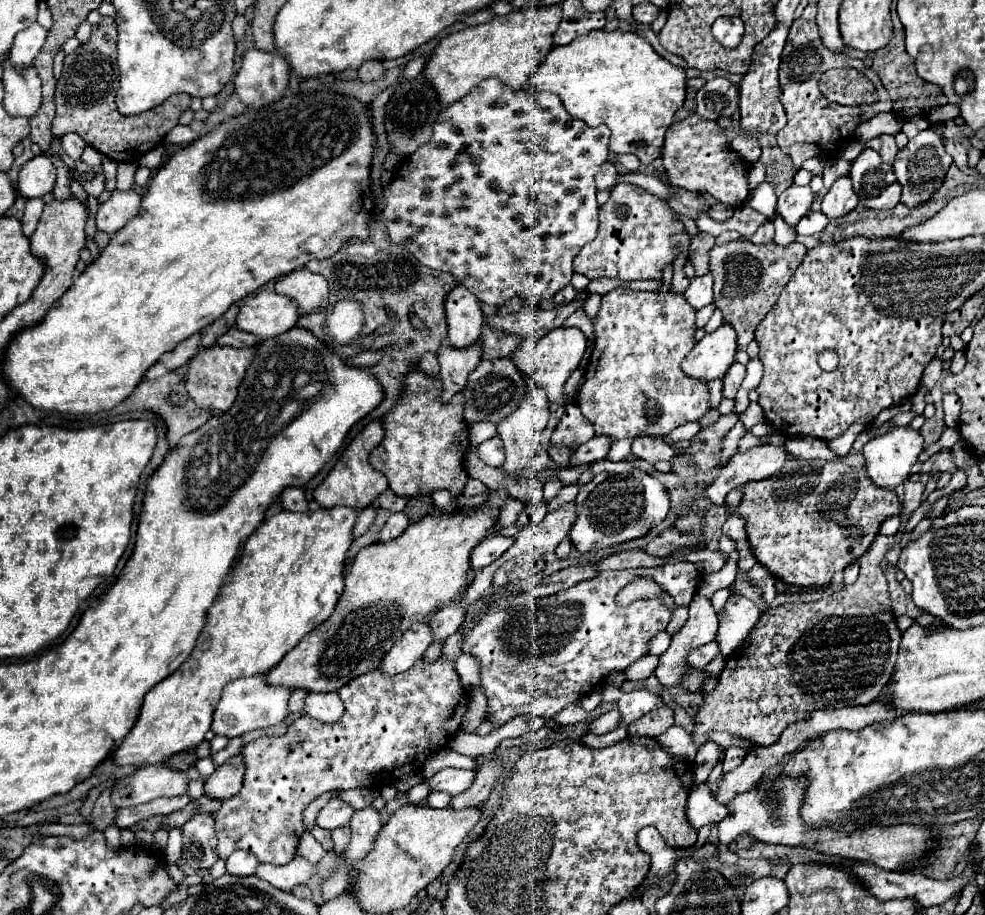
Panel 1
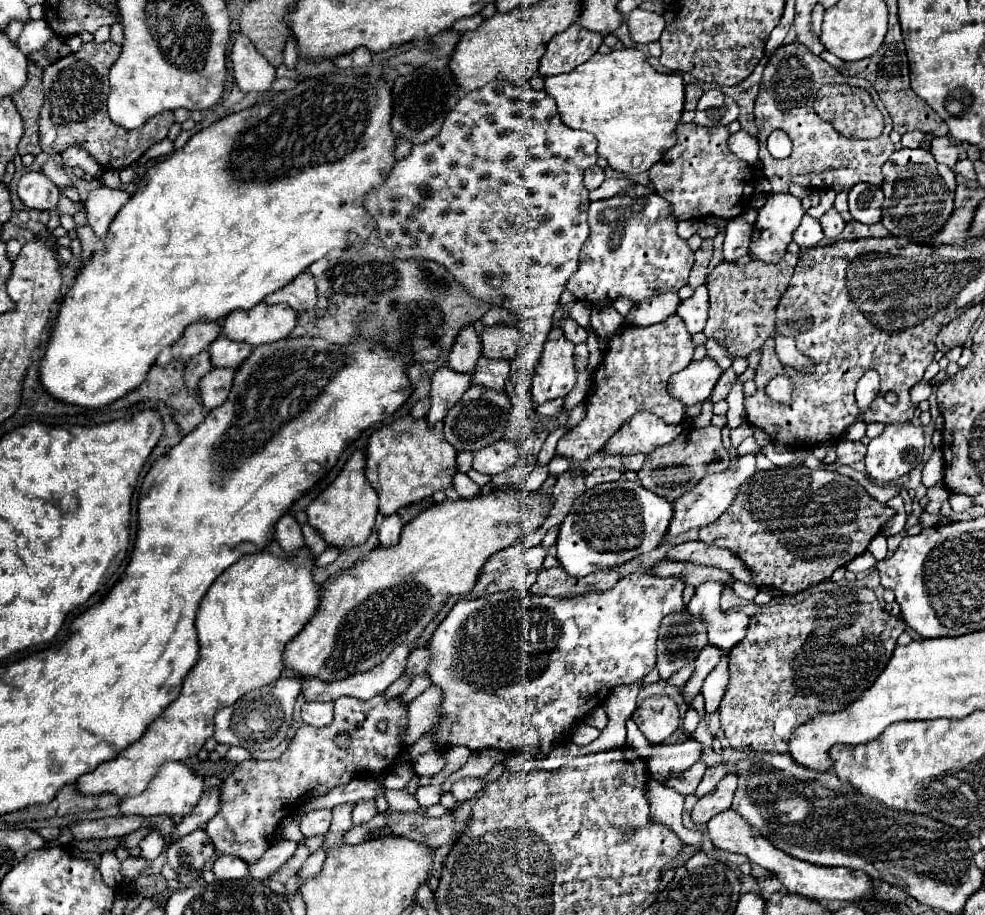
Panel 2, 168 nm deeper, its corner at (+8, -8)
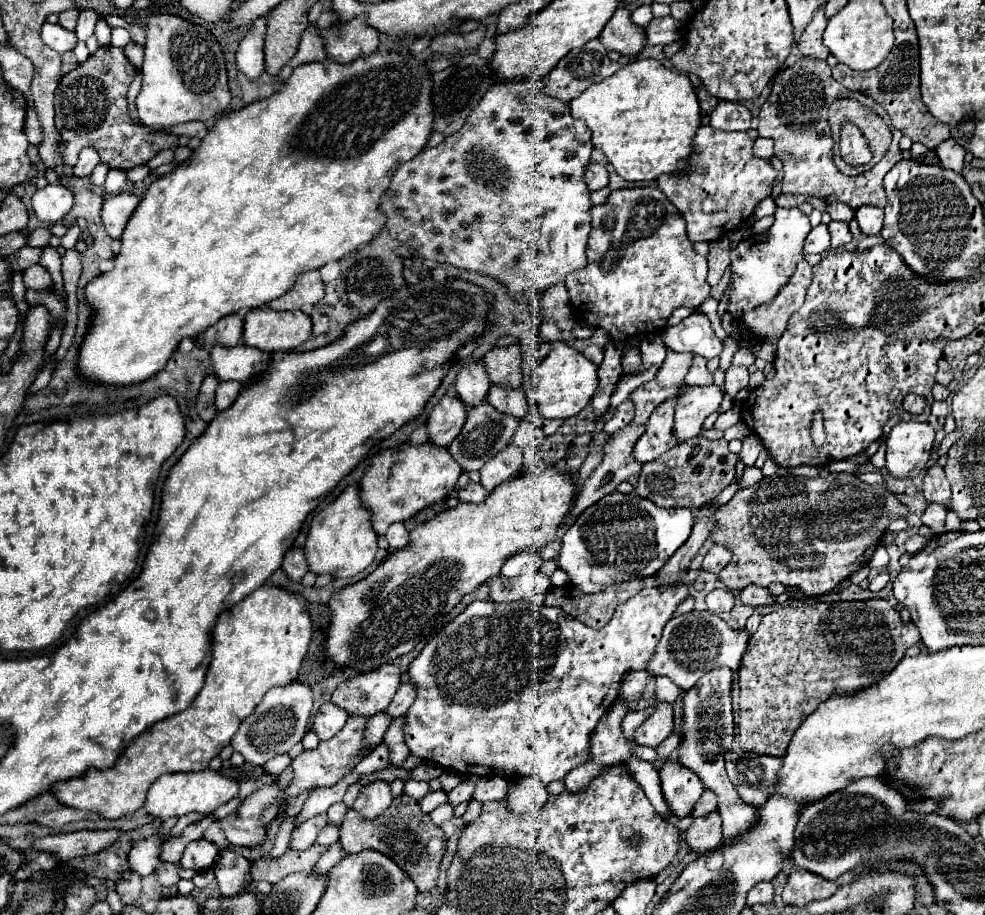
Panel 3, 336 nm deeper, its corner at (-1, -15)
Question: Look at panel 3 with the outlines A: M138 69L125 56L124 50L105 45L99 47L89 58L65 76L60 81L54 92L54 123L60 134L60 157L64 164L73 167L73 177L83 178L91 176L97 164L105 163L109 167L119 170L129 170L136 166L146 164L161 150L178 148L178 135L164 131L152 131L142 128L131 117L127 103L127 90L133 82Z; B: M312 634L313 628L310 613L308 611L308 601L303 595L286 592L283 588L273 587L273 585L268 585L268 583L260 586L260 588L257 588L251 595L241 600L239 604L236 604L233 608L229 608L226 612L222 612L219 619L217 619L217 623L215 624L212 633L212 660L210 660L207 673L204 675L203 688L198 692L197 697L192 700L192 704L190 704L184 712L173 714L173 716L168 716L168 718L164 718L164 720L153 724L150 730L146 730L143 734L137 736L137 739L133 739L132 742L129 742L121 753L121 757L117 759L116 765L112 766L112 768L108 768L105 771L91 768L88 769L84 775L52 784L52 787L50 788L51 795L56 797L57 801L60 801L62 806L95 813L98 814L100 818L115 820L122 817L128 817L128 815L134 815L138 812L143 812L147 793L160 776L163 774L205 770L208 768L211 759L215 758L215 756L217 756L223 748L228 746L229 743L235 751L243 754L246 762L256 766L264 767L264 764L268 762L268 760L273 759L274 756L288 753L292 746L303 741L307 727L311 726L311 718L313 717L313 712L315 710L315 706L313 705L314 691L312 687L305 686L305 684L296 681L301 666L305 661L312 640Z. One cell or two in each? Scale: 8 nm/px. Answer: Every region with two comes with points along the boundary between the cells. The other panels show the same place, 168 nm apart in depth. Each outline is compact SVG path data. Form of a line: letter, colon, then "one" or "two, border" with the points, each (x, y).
A: two, border (100, 160), (96, 149), (93, 146), (86, 146), (79, 152), (76, 162), (71, 166)
B: two, border (295, 681), (293, 680), (286, 685), (271, 687), (252, 712), (240, 723), (230, 743)

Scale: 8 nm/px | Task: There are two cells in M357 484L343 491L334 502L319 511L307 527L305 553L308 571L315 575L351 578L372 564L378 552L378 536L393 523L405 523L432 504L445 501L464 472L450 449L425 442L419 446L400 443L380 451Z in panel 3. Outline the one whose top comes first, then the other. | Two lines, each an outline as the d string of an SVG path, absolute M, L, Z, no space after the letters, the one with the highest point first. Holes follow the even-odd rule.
M425 442L419 446L400 443L380 451L358 483L361 505L370 512L371 527L383 536L393 523L405 523L432 504L445 501L464 472L451 456L450 449Z
M357 483L349 486L334 502L315 514L307 530L309 533L302 550L308 571L315 575L329 575L333 579L351 578L367 569L378 552L378 537L371 527L370 512L361 505Z

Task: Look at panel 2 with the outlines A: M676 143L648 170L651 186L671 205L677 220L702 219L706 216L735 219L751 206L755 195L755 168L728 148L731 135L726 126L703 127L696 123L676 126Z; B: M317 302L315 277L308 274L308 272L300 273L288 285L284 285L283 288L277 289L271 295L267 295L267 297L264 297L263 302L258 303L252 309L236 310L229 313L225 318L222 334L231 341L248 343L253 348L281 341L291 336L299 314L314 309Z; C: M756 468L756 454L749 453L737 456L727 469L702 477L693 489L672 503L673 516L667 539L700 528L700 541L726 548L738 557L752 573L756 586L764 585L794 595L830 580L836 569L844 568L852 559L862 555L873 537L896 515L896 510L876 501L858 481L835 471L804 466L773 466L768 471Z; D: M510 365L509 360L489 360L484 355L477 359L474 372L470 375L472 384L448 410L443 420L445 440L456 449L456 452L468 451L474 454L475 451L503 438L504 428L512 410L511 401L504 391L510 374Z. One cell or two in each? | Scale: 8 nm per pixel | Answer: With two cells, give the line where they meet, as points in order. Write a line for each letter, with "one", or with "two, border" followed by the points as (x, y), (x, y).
A: one
B: two, border (263, 302), (265, 301), (269, 304), (283, 302), (298, 314)
C: two, border (757, 470), (739, 488), (730, 504), (714, 520), (700, 528)
D: two, border (472, 384), (481, 384), (484, 387), (503, 391)

